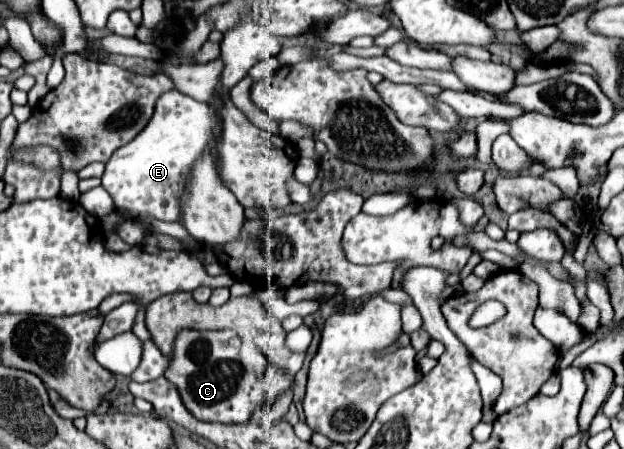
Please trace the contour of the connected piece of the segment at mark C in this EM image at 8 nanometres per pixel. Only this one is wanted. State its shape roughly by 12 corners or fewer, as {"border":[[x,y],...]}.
{"border":[[181,331],[165,377],[189,413],[245,423],[295,377],[225,331]]}

